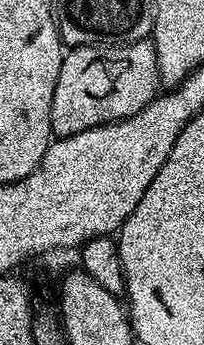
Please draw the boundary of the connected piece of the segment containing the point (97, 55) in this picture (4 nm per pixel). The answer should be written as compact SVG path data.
M154 41L72 46L64 53L61 72L57 76L57 88L53 92L52 135L67 138L71 134L85 132L89 128L120 122L122 118L128 118L144 110L157 96L160 86Z

